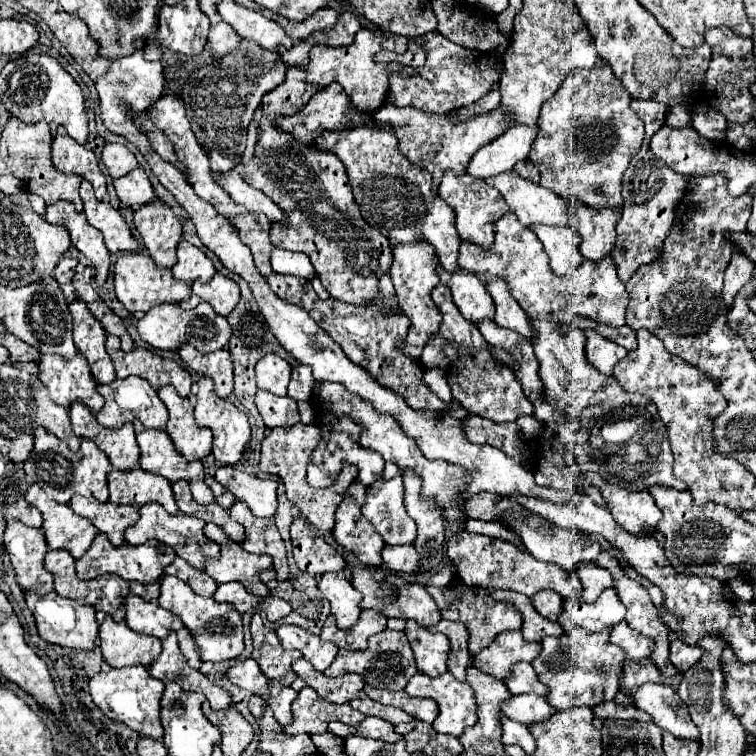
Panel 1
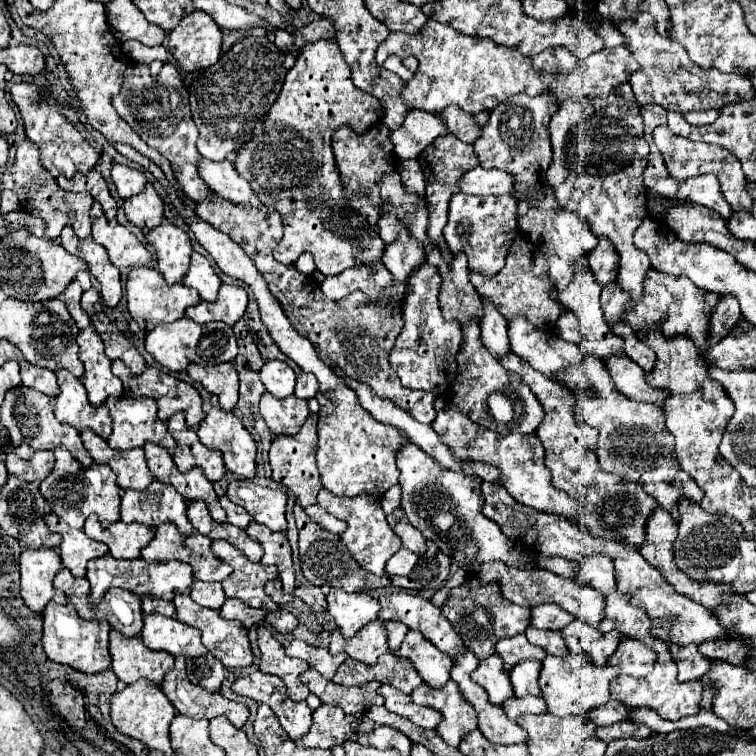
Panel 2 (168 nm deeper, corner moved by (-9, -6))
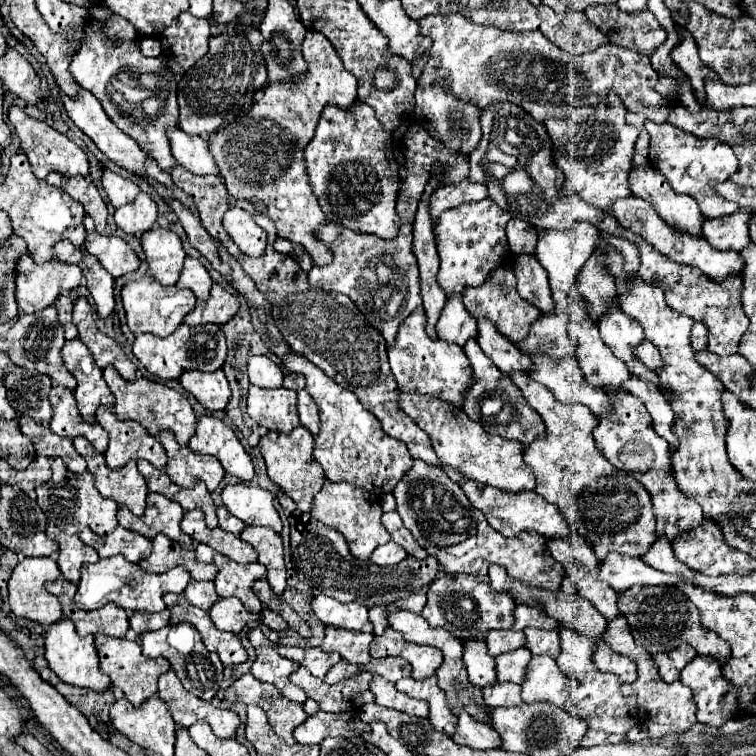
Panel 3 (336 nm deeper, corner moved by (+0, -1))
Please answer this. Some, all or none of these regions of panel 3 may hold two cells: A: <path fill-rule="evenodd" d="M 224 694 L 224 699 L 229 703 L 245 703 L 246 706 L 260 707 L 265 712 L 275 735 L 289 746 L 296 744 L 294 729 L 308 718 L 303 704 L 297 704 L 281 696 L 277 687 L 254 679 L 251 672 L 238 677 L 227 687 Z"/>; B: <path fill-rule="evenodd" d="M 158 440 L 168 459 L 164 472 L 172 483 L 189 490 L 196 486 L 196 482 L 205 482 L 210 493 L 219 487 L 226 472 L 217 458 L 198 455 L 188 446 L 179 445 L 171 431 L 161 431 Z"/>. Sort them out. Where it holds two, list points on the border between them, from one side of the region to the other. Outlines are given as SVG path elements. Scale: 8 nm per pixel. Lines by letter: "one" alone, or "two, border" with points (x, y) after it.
A: one
B: one

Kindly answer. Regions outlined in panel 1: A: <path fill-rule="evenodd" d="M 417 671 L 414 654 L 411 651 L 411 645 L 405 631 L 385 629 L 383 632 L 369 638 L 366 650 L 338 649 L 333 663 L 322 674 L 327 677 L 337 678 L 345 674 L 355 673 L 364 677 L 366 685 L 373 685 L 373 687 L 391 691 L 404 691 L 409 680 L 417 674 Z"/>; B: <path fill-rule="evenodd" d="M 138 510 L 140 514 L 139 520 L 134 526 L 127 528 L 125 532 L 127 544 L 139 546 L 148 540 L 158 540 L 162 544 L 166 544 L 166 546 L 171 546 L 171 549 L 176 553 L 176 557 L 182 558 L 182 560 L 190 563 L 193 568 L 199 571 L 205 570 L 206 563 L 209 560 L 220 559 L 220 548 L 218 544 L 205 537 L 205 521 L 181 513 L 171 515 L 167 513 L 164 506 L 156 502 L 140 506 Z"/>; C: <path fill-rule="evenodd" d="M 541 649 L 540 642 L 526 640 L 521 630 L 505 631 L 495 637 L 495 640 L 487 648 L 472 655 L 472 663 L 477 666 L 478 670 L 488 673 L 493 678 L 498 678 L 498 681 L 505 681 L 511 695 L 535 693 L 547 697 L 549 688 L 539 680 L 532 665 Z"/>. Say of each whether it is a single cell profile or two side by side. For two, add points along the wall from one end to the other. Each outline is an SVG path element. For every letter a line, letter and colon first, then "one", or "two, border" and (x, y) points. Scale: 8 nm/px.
A: one
B: one
C: two, border (531, 663), (524, 660), (518, 661), (511, 668), (511, 674), (505, 681)

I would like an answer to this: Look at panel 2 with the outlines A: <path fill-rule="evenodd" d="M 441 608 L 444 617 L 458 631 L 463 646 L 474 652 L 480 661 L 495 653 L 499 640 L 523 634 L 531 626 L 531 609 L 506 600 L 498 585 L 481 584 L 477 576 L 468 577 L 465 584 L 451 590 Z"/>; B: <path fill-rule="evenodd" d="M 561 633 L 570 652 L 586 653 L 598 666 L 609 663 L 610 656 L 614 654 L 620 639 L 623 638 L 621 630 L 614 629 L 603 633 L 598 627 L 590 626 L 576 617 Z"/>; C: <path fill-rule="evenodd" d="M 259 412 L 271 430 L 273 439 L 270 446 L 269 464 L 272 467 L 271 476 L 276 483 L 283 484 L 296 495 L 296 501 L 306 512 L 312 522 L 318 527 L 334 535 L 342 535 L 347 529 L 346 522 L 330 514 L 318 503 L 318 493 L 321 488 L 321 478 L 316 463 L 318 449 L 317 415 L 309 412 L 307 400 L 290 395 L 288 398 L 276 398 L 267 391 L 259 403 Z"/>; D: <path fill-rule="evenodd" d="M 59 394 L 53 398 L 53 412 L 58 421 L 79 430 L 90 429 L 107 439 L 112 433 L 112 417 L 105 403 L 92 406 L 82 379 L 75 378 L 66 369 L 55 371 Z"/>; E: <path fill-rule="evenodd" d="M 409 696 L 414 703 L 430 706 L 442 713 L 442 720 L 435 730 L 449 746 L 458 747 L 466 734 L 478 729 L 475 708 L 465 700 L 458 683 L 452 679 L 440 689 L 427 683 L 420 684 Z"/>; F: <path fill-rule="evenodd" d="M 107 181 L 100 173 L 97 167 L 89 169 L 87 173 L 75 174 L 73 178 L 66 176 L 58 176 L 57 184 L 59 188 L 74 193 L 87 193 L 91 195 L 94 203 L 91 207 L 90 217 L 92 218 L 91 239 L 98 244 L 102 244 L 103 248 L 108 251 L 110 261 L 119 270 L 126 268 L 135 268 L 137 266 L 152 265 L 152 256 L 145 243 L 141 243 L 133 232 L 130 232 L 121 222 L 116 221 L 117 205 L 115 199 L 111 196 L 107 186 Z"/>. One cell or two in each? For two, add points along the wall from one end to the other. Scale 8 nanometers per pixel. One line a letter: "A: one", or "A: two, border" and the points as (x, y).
A: one
B: one
C: two, border (310, 414), (299, 430), (293, 435), (275, 435)
D: one
E: one
F: two, border (94, 201), (96, 200), (99, 203), (104, 215), (108, 219), (115, 219)

